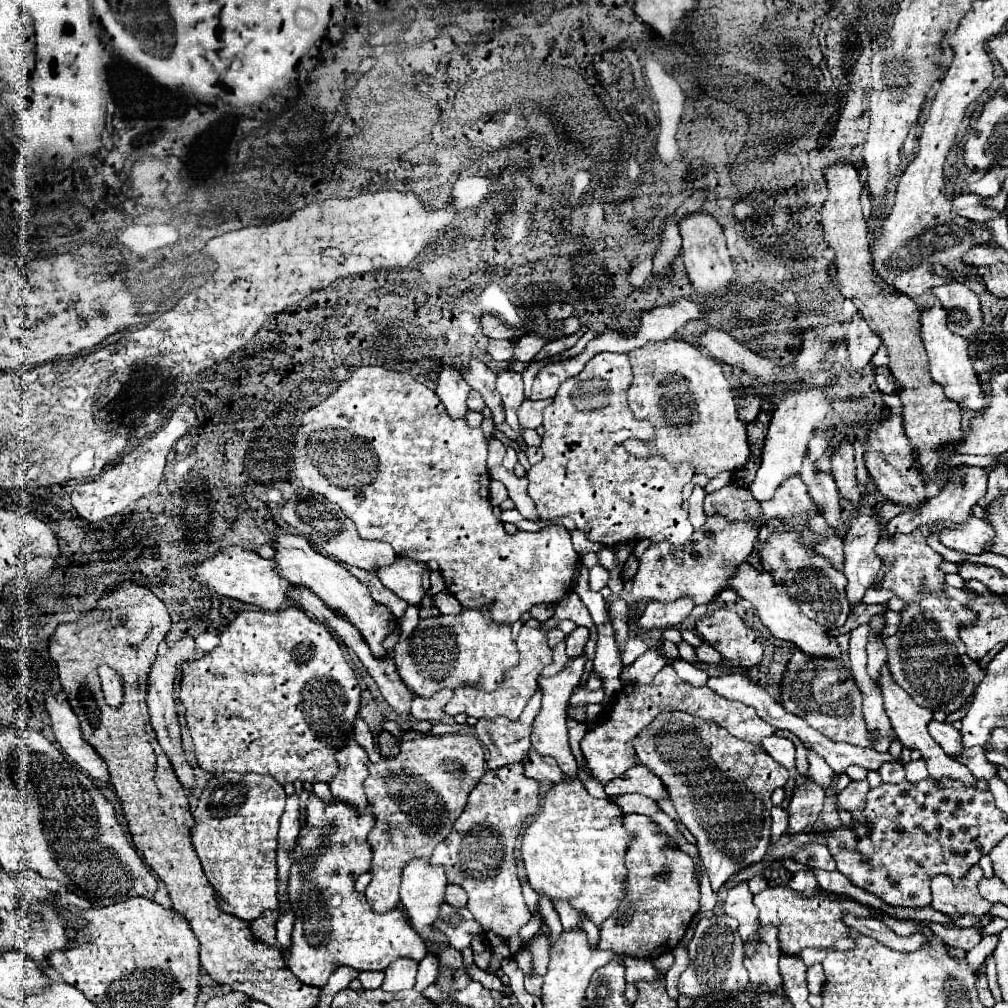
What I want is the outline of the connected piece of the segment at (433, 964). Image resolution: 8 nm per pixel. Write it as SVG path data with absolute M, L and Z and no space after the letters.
M426 954L420 962L418 962L418 974L416 974L416 992L422 992L426 986L430 986L434 982L434 978L438 976L438 960L432 954Z

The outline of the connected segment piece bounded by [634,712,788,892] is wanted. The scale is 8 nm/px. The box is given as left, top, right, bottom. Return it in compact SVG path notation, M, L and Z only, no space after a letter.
M686 712L658 714L658 718L654 718L654 722L646 730L642 730L642 734L638 734L638 738L634 740L634 748L640 762L656 776L660 776L670 792L680 822L696 838L696 846L700 850L700 858L714 892L718 892L720 886L724 886L724 882L730 876L738 874L742 868L764 860L770 844L772 824L770 796L776 788L782 788L788 782L788 772L782 764L774 762L764 750L758 750L758 746L750 746L750 742L740 742L718 724Z

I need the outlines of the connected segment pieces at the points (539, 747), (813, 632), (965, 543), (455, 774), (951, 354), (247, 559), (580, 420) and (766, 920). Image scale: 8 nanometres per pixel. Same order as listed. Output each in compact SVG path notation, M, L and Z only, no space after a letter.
M584 656L576 658L572 662L570 668L564 668L562 672L558 672L556 676L552 678L540 678L538 684L544 692L544 698L542 698L542 708L540 708L540 714L536 716L536 722L532 726L532 748L542 754L542 756L552 756L560 770L566 774L566 776L574 776L578 772L578 764L572 756L572 750L570 750L570 744L568 744L568 728L566 728L566 706L568 706L568 700L570 700L570 694L572 690L576 688L576 684L580 682L580 676L582 676L582 670L584 670Z
M742 562L736 570L736 574L728 580L728 586L732 590L736 590L738 596L742 596L744 600L750 600L754 604L762 624L766 628L770 628L770 632L776 638L782 638L782 640L788 640L788 642L796 644L806 654L828 656L828 658L838 658L840 660L838 644L832 642L830 636L826 636L826 628L820 628L816 622L810 622L808 618L802 618L802 614L798 614L798 606L794 606L794 602L790 602L790 598L786 598L786 590L776 588L774 578L770 578L770 574L766 570L758 572L748 562Z
M970 518L970 522L964 522L956 528L944 528L940 530L940 542L952 550L966 552L966 554L984 554L986 544L994 540L994 528L990 522Z
M426 736L400 744L400 752L394 758L380 758L378 762L368 764L368 778L364 782L364 792L368 796L368 804L374 812L374 828L368 834L368 844L372 848L372 864L370 874L372 882L366 888L366 898L370 908L376 914L386 914L400 904L398 886L402 880L402 870L412 860L430 860L432 852L446 836L452 832L454 820L466 806L466 798L470 790L478 784L478 780L486 774L484 748L474 736Z
M936 304L932 308L924 308L922 316L920 316L920 324L922 324L920 338L922 338L928 358L930 358L930 374L934 378L934 382L938 382L944 388L946 396L952 402L956 402L958 406L980 412L986 406L986 392L982 388L982 380L978 378L978 374L974 370L974 362L968 352L966 340L952 334L946 326L946 310L940 304Z
M240 546L224 548L218 554L214 554L212 558L196 562L192 576L202 580L204 584L212 586L220 596L230 596L230 598L236 598L240 602L254 604L262 610L272 610L272 612L280 610L288 598L288 592L296 588L280 576L280 572L272 560L264 560L256 552L244 550Z
M600 352L596 354L590 362L586 362L584 370L578 374L578 376L572 376L568 378L556 392L552 404L548 404L544 408L544 436L542 436L542 452L544 452L544 458L540 464L532 466L528 470L528 480L530 480L530 486L528 486L528 494L532 496L532 500L536 502L536 508L538 508L538 514L542 520L554 520L554 518L572 518L576 522L576 528L582 530L592 542L600 542L600 544L606 544L606 546L616 546L620 542L638 542L638 540L644 540L644 538L652 538L656 534L662 534L670 544L686 544L690 540L690 536L694 534L694 528L688 520L688 512L682 510L682 486L686 482L692 480L694 476L694 468L690 464L668 464L666 460L638 460L634 456L630 456L622 442L628 440L628 438L640 438L644 436L646 432L646 424L642 420L636 420L634 414L630 412L628 408L628 402L626 402L626 392L632 384L632 370L630 370L630 362L628 362L628 356L626 354L610 354L610 352Z
M788 886L766 888L754 894L754 904L760 912L758 922L762 928L776 926L778 928L778 946L786 956L800 956L804 948L832 948L832 944L840 938L850 938L852 928L842 920L844 916L852 914L856 918L876 918L886 914L878 908L860 904L850 898L830 898L826 892L814 892L814 896L806 898L800 892Z

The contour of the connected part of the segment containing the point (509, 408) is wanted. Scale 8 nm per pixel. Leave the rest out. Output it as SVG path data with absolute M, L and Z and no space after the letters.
M502 370L498 374L498 382L496 382L496 388L502 396L502 402L504 402L504 410L506 410L506 422L508 426L518 434L518 446L522 450L526 450L526 444L522 440L522 434L518 430L518 418L516 418L516 410L518 406L522 404L524 400L524 386L522 386L522 376L514 370Z

